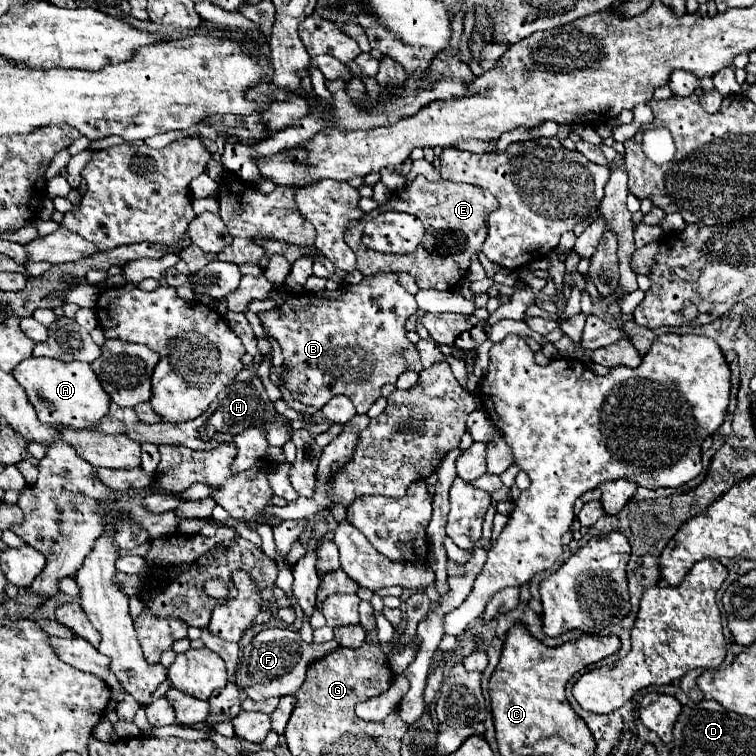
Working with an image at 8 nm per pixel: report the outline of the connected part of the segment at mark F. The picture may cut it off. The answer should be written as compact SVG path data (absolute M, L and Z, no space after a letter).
M267 627L259 631L245 647L239 665L237 683L245 689L247 697L261 701L269 697L293 695L305 681L305 671L313 659L324 657L339 647L335 640L327 643L305 643L295 629L287 627Z

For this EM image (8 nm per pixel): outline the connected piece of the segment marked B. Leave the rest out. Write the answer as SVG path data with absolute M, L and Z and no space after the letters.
M379 273L375 277L367 277L357 285L341 285L335 291L321 291L321 293L299 293L287 295L281 289L273 289L269 299L283 299L275 309L261 311L259 319L265 331L277 339L281 353L285 357L283 365L283 381L285 389L293 395L295 401L321 409L331 397L347 395L359 413L367 413L373 401L381 395L381 387L387 383L395 383L397 377L409 369L421 371L421 361L415 345L405 337L403 323L417 313L415 297L409 295L399 283L393 273Z

